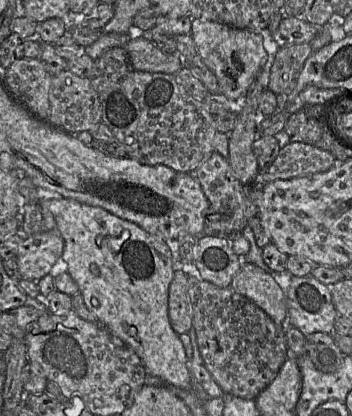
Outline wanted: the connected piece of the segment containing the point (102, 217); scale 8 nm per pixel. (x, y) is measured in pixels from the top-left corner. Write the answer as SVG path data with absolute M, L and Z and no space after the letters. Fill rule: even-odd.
M27 176L21 178L19 192L23 197L23 206L25 203L39 202L41 207L47 206L53 214L57 230L65 242L61 256L65 262L64 270L78 285L85 305L97 317L98 323L135 351L146 369L146 374L159 377L177 388L191 389L189 361L180 336L173 330L169 319L169 287L174 277L175 262L165 240L101 207L82 204L73 199L63 198L56 192L37 187ZM92 266L99 269L98 275L92 273Z

